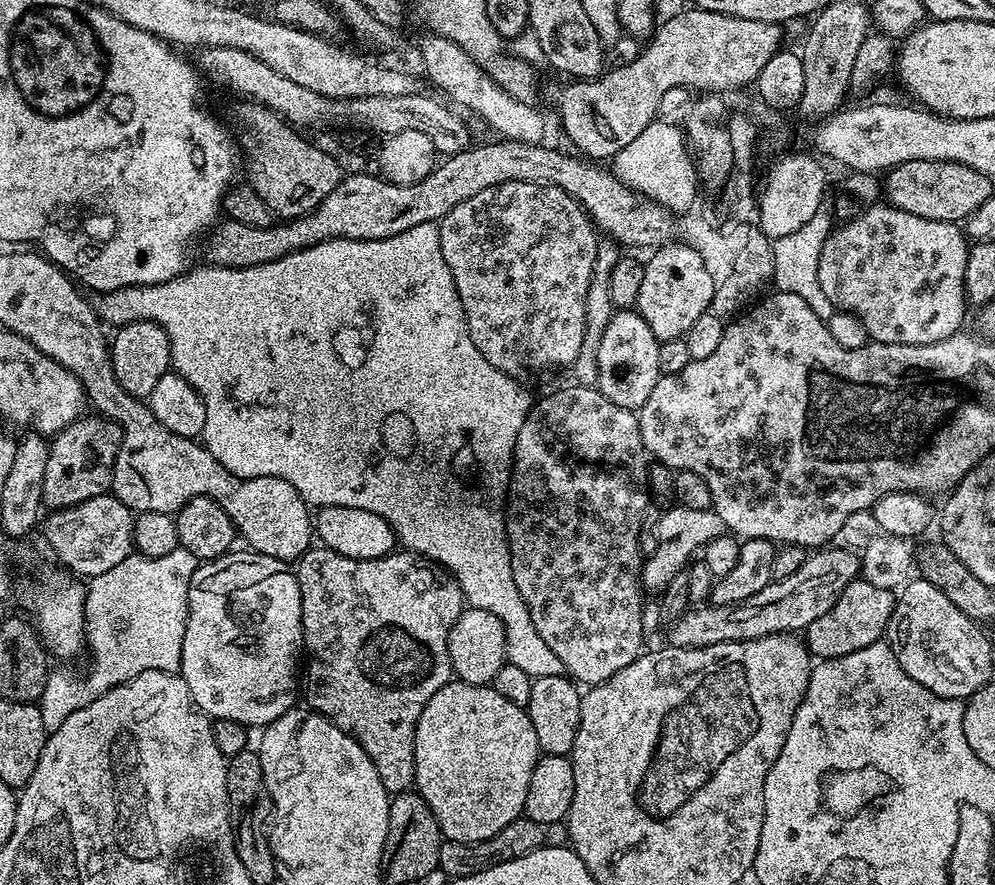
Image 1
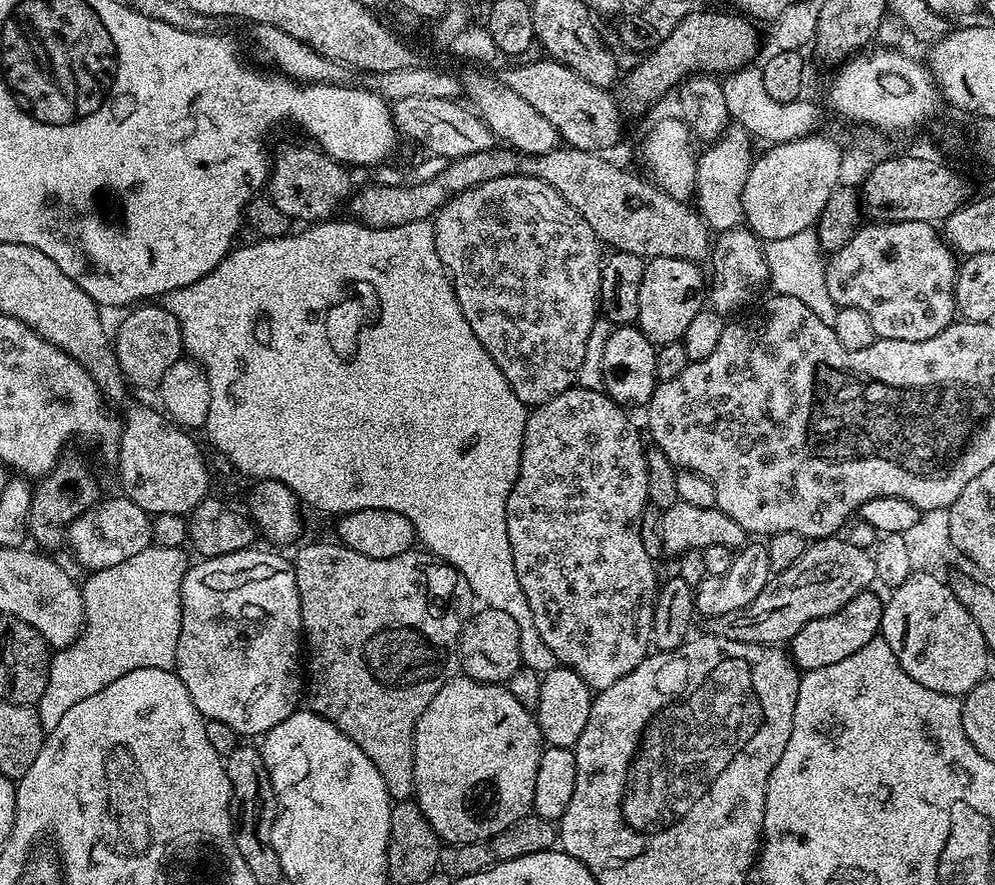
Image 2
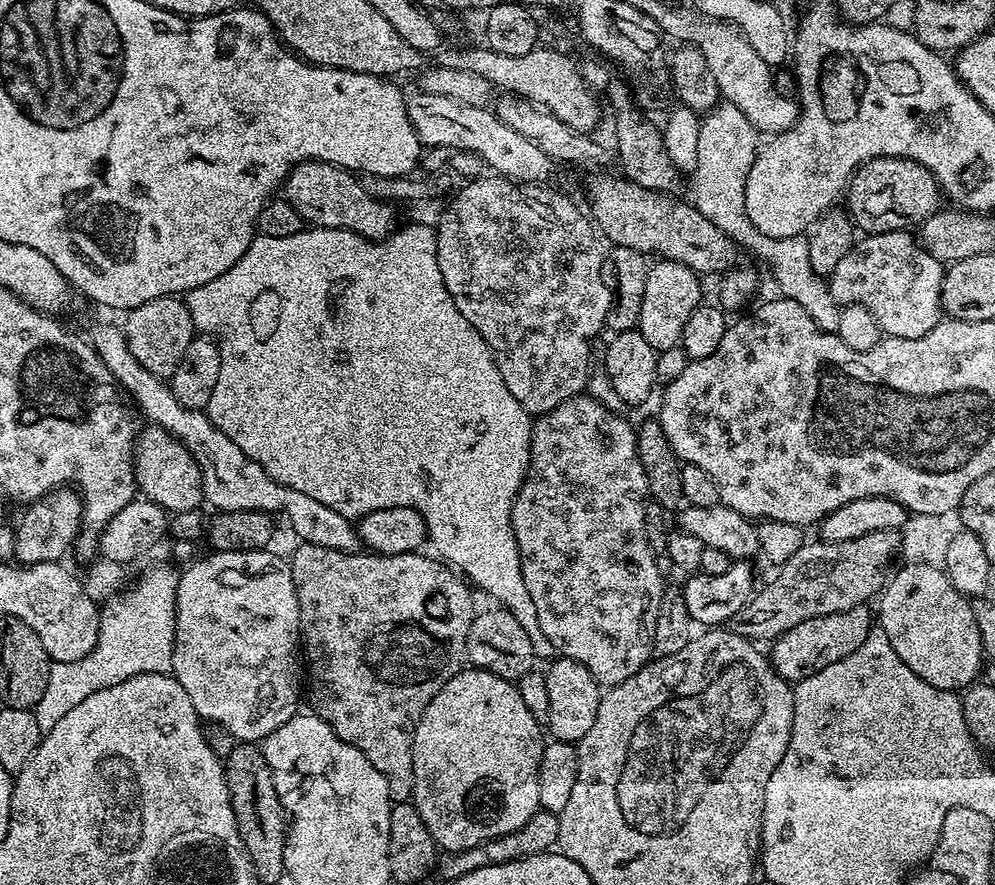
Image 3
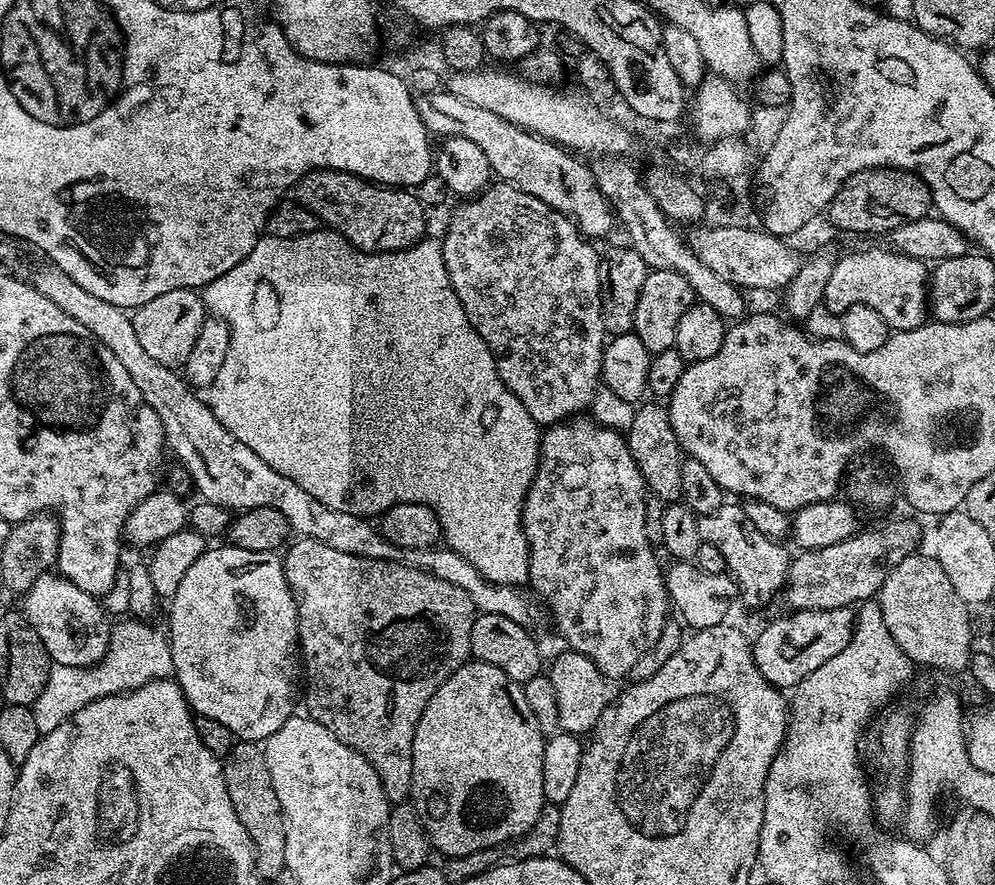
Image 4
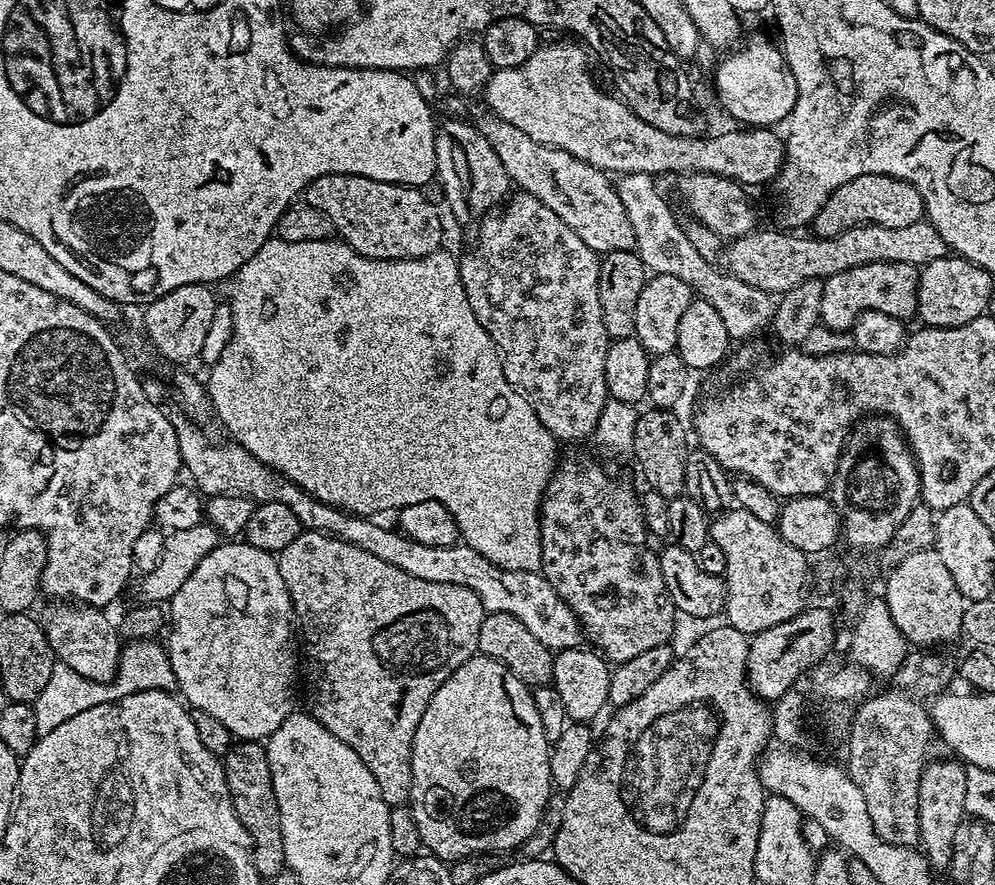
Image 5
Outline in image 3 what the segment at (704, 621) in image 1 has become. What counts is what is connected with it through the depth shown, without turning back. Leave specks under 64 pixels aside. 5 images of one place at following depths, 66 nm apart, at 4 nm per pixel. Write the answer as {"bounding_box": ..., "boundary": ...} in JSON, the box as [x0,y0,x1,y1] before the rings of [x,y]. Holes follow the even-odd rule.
{"bounding_box":[730,532,901,642],"boundary":[[[875,532],[857,540],[825,540],[815,543],[805,542],[798,550],[798,554],[794,554],[794,558],[779,565],[777,572],[780,573],[765,588],[763,585],[753,595],[749,604],[738,610],[738,614],[730,622],[731,631],[753,642],[772,642],[777,636],[786,634],[786,630],[798,626],[798,622],[806,622],[806,618],[822,618],[826,614],[838,614],[859,604],[868,604],[871,596],[873,595],[873,599],[886,583],[886,577],[890,572],[888,563],[891,562],[892,555],[896,556],[901,551],[901,533]]]}

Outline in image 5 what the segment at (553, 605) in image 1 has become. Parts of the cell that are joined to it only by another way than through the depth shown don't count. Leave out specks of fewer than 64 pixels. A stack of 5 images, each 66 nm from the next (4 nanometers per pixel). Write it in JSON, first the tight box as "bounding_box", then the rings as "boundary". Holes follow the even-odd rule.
{"bounding_box":[540,456,678,665],"boundary":[[[584,456],[577,460],[561,459],[540,504],[540,537],[540,572],[546,582],[554,586],[562,602],[574,610],[585,637],[593,640],[591,643],[605,660],[613,665],[624,664],[642,654],[642,650],[654,650],[654,646],[662,646],[673,639],[678,613],[666,590],[666,582],[662,582],[659,555],[644,545],[650,540],[650,533],[644,526],[641,497],[638,492],[636,496],[626,481],[611,476],[596,460],[587,460]]]}

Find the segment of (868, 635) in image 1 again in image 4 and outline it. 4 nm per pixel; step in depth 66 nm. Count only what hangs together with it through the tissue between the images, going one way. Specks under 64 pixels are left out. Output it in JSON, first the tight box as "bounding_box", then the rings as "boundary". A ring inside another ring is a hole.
{"bounding_box":[751,608,856,690],"boundary":[[[852,608],[793,611],[791,615],[770,621],[751,641],[752,657],[762,670],[762,678],[781,690],[795,688],[806,674],[814,674],[818,666],[826,666],[830,658],[842,654],[856,631],[856,612]]]}

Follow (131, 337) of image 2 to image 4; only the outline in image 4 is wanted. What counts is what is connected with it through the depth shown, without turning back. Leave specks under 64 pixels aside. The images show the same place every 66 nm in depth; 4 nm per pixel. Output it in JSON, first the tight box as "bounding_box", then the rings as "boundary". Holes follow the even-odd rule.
{"bounding_box":[131,288,205,369],"boundary":[[[191,288],[166,290],[166,294],[158,294],[158,298],[131,313],[134,334],[142,350],[146,350],[154,362],[162,362],[162,366],[175,369],[190,358],[190,350],[194,350],[194,341],[198,338],[198,330],[202,330],[205,315],[203,295]]]}

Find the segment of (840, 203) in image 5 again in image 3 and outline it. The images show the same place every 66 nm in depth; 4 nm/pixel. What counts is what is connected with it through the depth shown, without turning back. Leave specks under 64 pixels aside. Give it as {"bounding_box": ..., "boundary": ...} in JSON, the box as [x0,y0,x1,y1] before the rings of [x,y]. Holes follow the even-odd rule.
{"bounding_box":[846,156,942,234],"boundary":[[[879,156],[873,160],[865,159],[860,167],[852,173],[852,178],[848,182],[846,189],[846,211],[852,218],[852,223],[856,225],[861,233],[871,234],[874,232],[899,232],[902,224],[900,220],[916,220],[923,222],[934,213],[941,211],[942,193],[940,185],[937,184],[934,174],[926,170],[917,160],[907,160],[897,156]]]}

